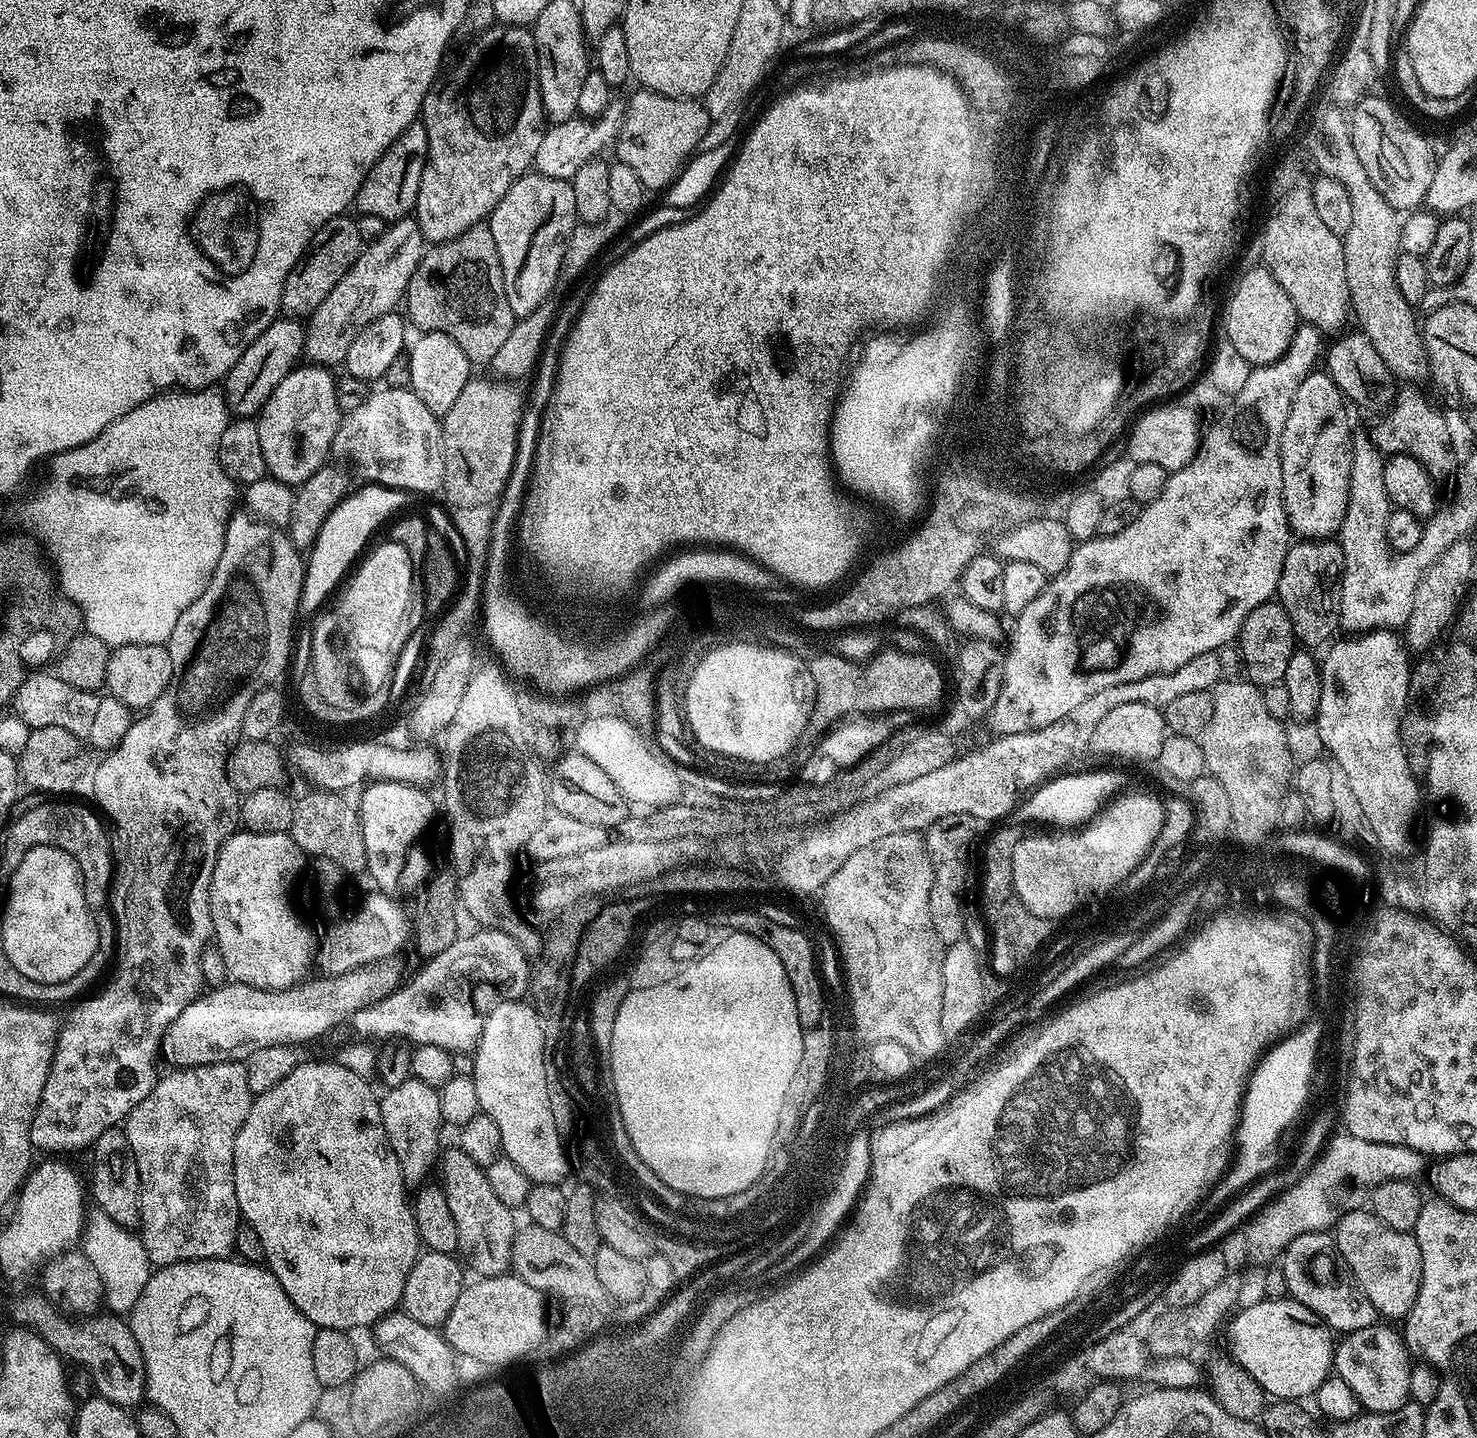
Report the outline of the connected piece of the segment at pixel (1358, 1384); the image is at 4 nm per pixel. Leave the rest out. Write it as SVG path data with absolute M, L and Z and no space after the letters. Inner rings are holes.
M1377 1322L1370 1325L1366 1330L1354 1330L1343 1337L1344 1340L1334 1348L1334 1372L1346 1382L1346 1386L1354 1392L1354 1398L1358 1398L1361 1409L1365 1412L1393 1412L1398 1410L1410 1400L1408 1387L1413 1369L1408 1366L1410 1353L1404 1347L1403 1339L1396 1336L1388 1328L1383 1328L1383 1323Z

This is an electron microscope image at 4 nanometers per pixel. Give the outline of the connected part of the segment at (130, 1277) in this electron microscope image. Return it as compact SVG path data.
M95 1213L92 1220L85 1223L82 1237L82 1251L102 1282L105 1307L114 1314L129 1313L141 1297L146 1282L152 1273L149 1256L142 1246L139 1237L129 1229L118 1226L116 1222L104 1213Z

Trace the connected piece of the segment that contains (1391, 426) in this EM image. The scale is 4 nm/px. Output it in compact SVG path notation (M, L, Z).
M1404 386L1401 392L1399 389L1384 414L1385 416L1373 426L1372 432L1370 431L1371 443L1375 444L1381 453L1411 453L1413 450L1420 450L1416 448L1428 448L1426 463L1432 477L1451 477L1455 473L1458 455L1456 456L1455 450L1452 449L1452 432L1448 429L1448 420L1432 405L1431 398L1420 386Z

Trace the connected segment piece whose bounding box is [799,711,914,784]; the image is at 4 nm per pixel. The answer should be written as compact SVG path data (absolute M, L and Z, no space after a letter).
M892 711L886 713L853 713L845 717L840 725L826 732L822 741L807 753L808 760L800 770L799 779L803 783L828 782L843 768L857 765L869 753L883 744L895 731L913 723L913 713Z

